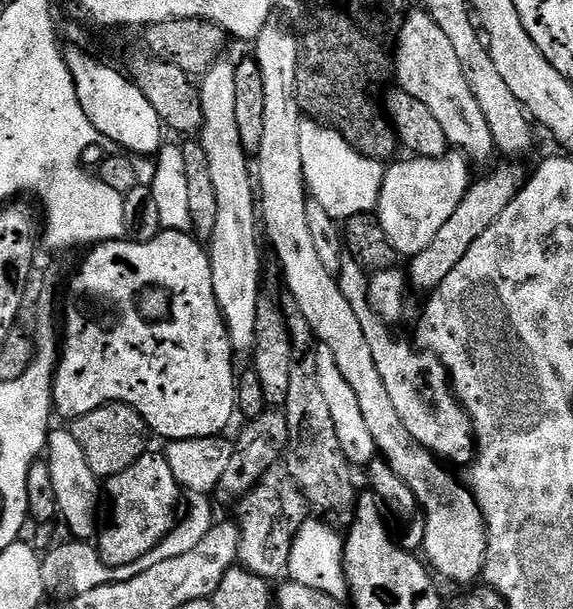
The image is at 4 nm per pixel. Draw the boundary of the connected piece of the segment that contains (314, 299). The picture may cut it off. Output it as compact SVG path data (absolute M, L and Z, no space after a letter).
M268 23L253 42L253 60L261 67L261 80L265 83L265 131L261 134L261 147L253 161L262 232L266 240L267 237L271 240L271 249L283 268L283 281L287 284L289 297L296 301L301 315L308 320L316 342L333 351L333 360L337 362L341 375L357 394L357 404L361 406L361 415L373 434L378 456L397 471L419 501L424 524L421 553L426 564L440 578L448 577L463 585L459 587L470 586L467 585L470 581L478 582L482 578L487 558L487 524L483 512L466 484L460 478L458 481L450 473L450 468L440 464L434 453L417 443L417 439L409 435L405 423L401 423L401 415L397 415L393 399L389 399L389 390L381 380L381 371L377 371L377 363L373 363L373 351L369 351L369 342L361 332L361 322L357 320L353 307L349 307L345 295L341 295L336 274L325 271L315 249L313 235L309 232L309 194L301 163L301 123L305 120L297 103L301 41L298 36L286 33L275 24Z

